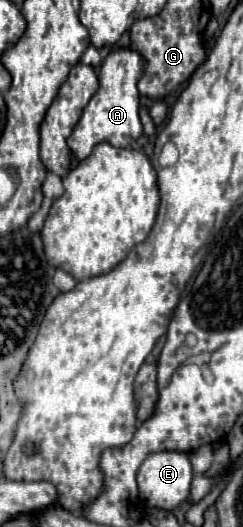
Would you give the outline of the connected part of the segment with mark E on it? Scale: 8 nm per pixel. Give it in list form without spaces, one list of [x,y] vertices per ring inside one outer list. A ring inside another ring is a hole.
[[[157,451],[157,453],[151,453],[143,461],[143,465],[141,465],[139,473],[137,473],[139,495],[141,495],[141,499],[149,507],[171,511],[171,509],[179,507],[189,497],[191,479],[193,479],[193,469],[191,469],[187,453],[179,453],[179,451]]]

